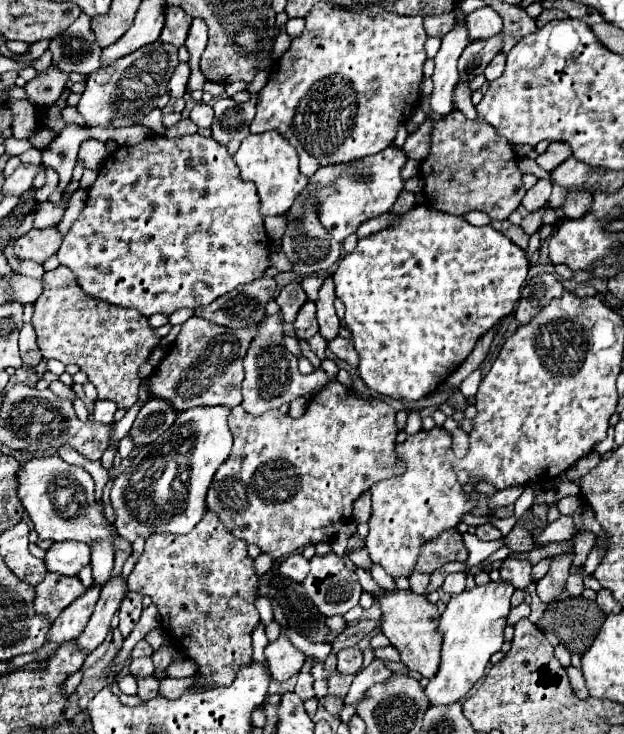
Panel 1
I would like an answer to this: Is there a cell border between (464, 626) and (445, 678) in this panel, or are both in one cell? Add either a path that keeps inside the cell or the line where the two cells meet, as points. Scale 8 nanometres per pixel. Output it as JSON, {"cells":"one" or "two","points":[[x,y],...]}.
{"cells":"one","points":[[467,647]]}

